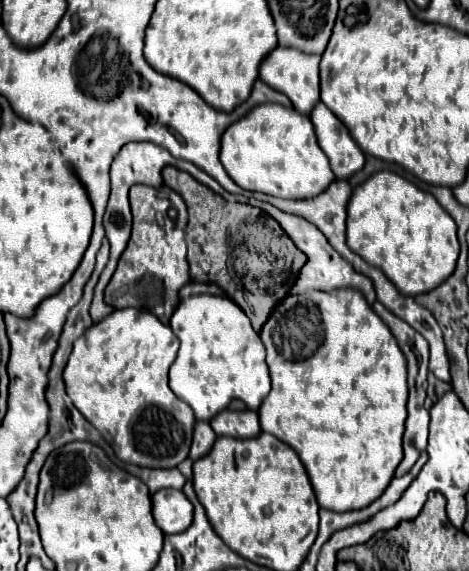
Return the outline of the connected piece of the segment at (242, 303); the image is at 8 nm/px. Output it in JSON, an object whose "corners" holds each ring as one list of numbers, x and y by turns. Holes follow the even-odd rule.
{"corners":[[171,165,163,169,163,181,183,197,189,211,185,235,189,247,187,263,191,279,199,283,217,283,223,287,251,319,253,329,261,331,275,303,283,299,281,291,289,291,289,287,295,283,301,267,307,261,305,253,295,247,281,225,265,211,247,203,227,203,221,195,203,187,189,173],[229,269,237,279,233,273,229,273]]}

